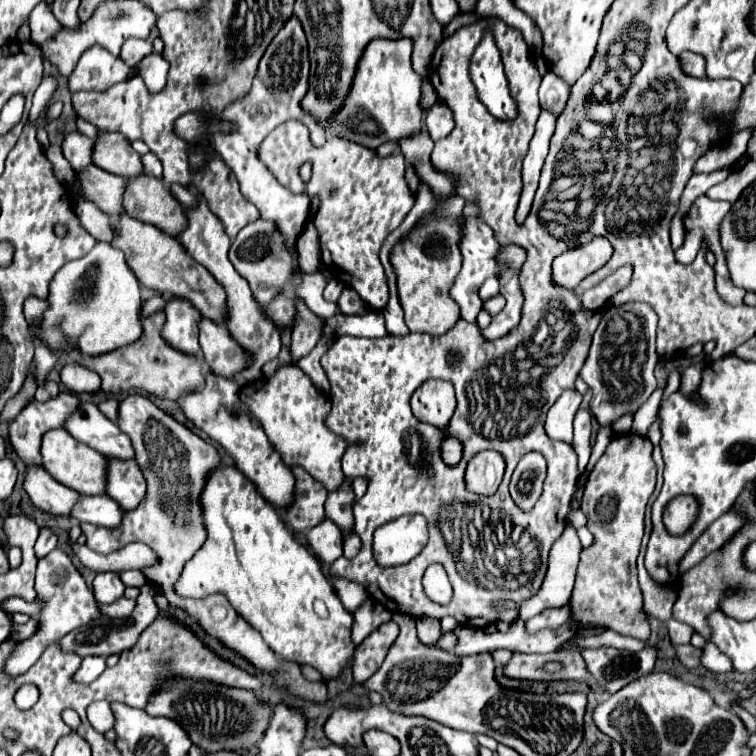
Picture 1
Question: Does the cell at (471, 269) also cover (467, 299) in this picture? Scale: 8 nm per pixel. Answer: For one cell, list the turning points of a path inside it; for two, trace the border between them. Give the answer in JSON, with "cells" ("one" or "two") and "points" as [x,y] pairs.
{"cells":"one","points":[[466,283]]}

